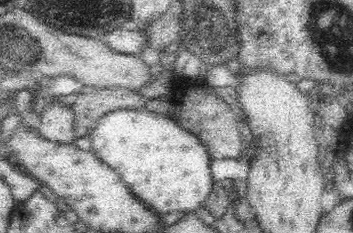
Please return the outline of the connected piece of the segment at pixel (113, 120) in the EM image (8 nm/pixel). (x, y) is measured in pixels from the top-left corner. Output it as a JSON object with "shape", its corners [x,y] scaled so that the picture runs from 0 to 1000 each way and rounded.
{"shape":[[[411,468],[312,476],[261,554],[258,652],[278,687],[340,742],[346,785],[402,863],[414,897],[445,923],[555,906],[612,798],[595,738],[595,670],[584,627],[490,506]]]}

